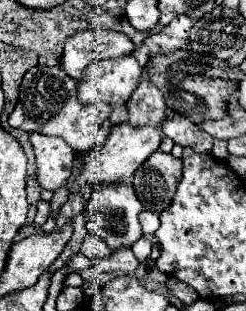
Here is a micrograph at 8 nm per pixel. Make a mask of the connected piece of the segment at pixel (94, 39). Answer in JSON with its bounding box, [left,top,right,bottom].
[62,30,136,80]

